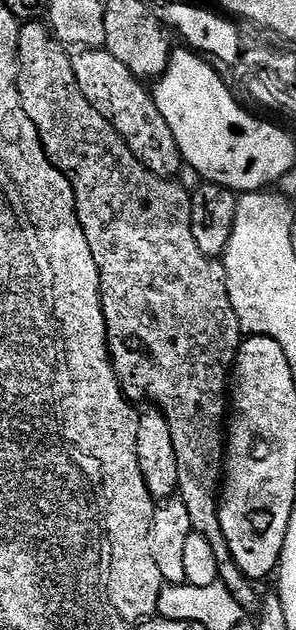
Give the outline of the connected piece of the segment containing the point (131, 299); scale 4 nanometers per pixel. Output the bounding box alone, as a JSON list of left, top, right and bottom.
[18,22,260,613]

